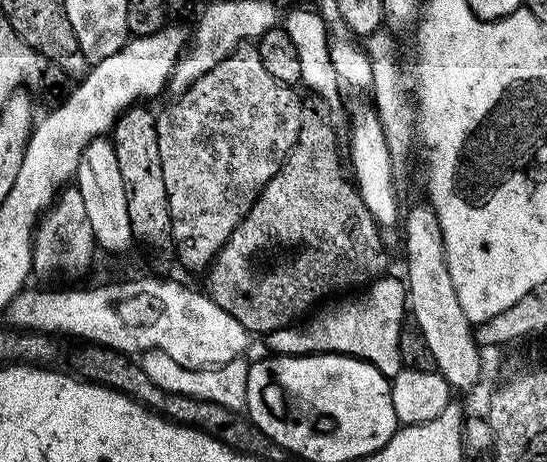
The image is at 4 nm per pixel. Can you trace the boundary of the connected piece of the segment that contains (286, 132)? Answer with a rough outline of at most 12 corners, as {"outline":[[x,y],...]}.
{"outline":[[244,42],[157,116],[185,268],[208,269],[299,138]]}

